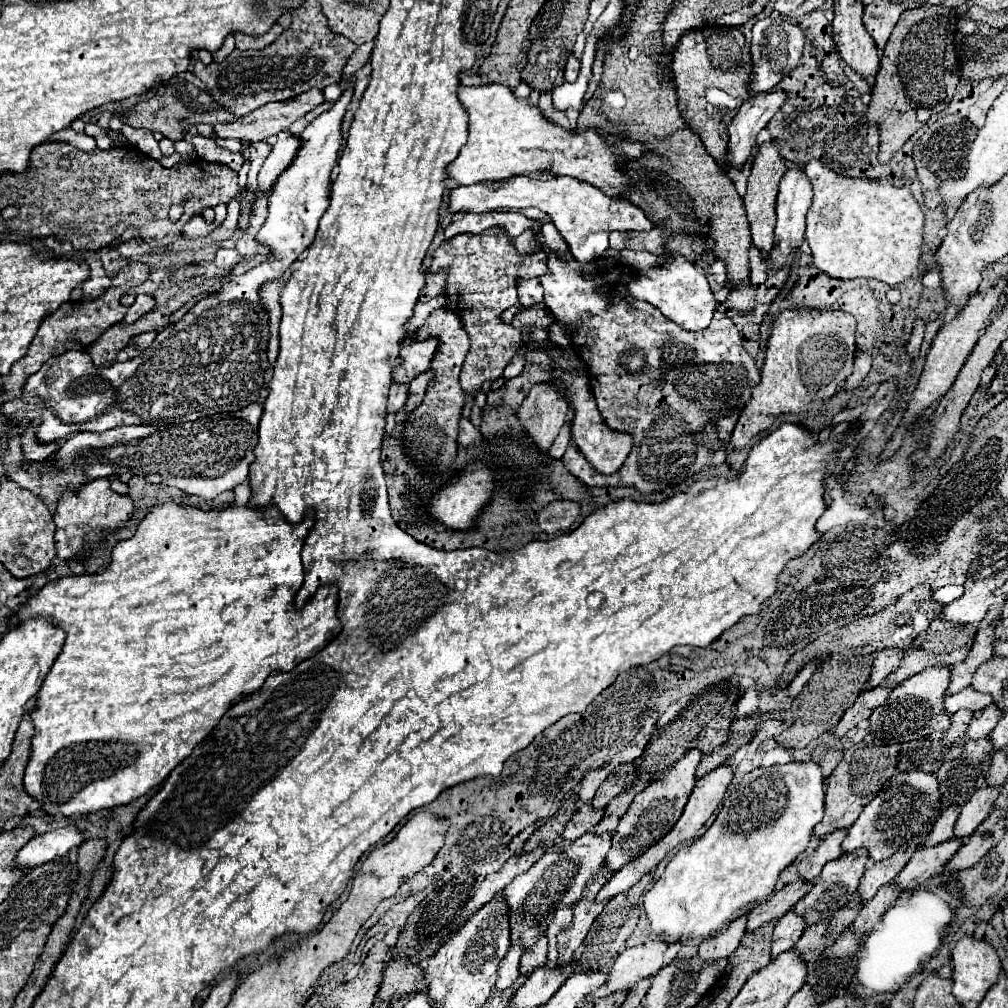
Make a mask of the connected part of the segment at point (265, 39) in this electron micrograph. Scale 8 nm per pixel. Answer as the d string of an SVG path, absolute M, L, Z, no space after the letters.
M273 24L271 30L267 34L261 34L261 36L249 36L249 34L243 34L243 32L237 32L235 34L235 46L239 50L251 50L251 48L265 48L267 44L271 44L273 40L277 40L277 36L283 32L283 28L279 24Z

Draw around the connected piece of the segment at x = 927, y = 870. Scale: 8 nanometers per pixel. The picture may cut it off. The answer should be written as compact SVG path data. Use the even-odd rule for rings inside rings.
M951 838L933 848L917 850L915 856L905 864L905 868L893 878L891 884L901 886L903 890L913 890L921 886L925 880L943 872L945 862L951 860L951 856L959 850L959 846L961 846L961 840Z

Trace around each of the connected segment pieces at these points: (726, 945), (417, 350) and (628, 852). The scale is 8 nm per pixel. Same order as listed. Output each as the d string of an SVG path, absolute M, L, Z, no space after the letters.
M745 916L733 920L727 928L723 928L717 936L703 940L699 946L699 958L701 964L713 964L721 958L727 958L741 942L743 934L745 934Z
M435 340L411 342L401 346L401 364L393 370L393 382L409 384L413 378L427 372L435 348L437 348Z
M689 750L675 766L669 774L665 774L663 778L655 780L653 784L649 784L643 792L639 792L635 796L635 800L631 802L629 810L623 814L623 818L619 820L619 826L613 834L613 844L611 850L605 858L605 868L611 872L621 870L625 864L629 864L631 860L635 860L637 856L641 856L645 850L649 850L655 842L659 842L679 820L683 806L695 786L695 768L701 760L701 752L699 750Z

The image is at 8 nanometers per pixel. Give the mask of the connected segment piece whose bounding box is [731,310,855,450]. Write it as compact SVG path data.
M783 310L767 342L765 364L761 370L761 382L753 388L751 402L743 408L735 430L731 434L731 446L741 450L761 430L769 430L775 414L805 414L813 402L827 402L841 392L843 382L853 372L855 358L855 318L847 312L799 312Z

